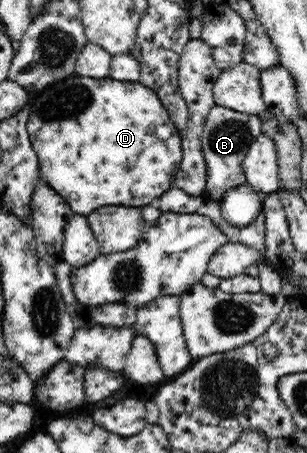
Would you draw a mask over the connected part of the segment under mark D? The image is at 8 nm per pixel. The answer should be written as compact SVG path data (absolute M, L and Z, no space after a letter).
M74 74L34 96L28 110L27 132L38 155L40 176L76 215L87 217L100 207L151 205L173 186L182 160L182 135L169 121L168 111L159 97L144 84Z

